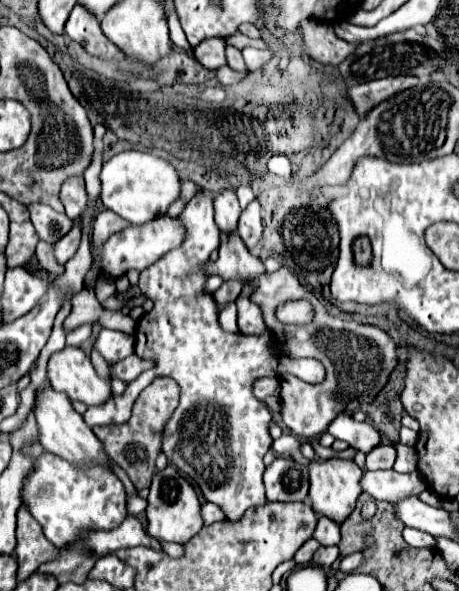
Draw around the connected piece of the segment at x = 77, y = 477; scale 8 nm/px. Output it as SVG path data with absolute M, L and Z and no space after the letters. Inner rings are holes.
M44 451L26 477L22 503L40 523L46 539L58 549L78 541L84 531L110 531L128 517L122 481L102 465L76 465Z

